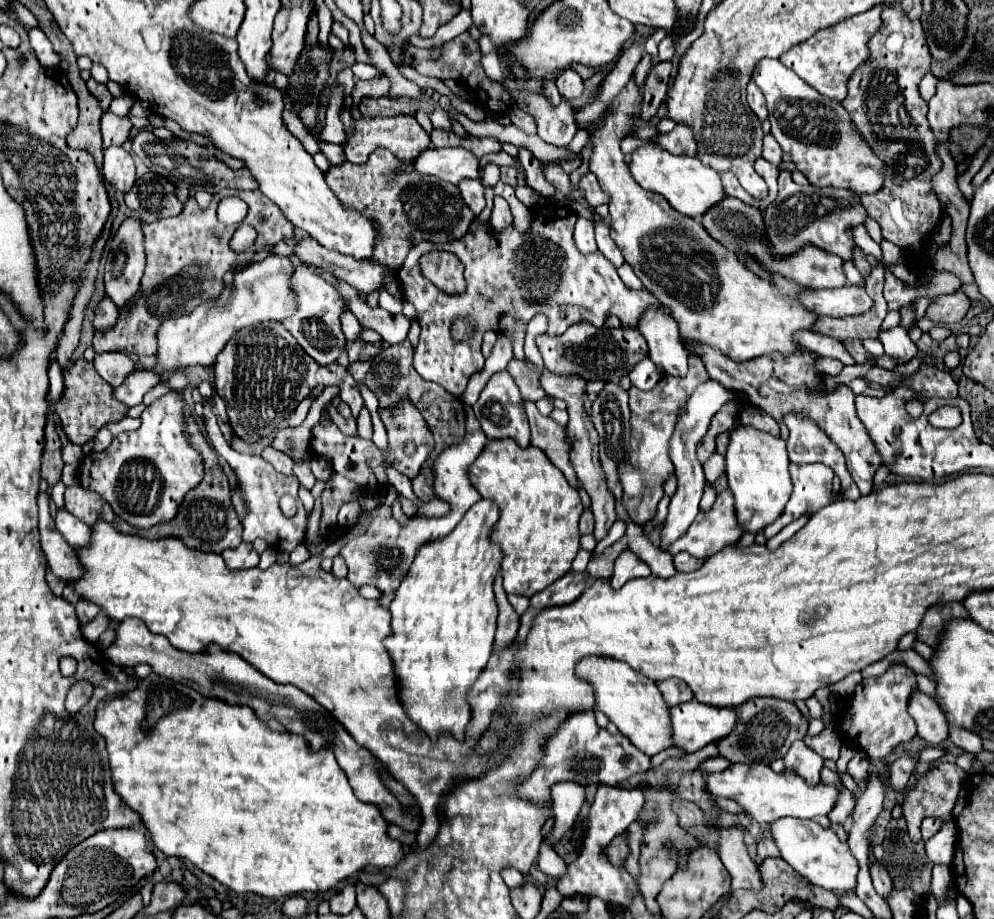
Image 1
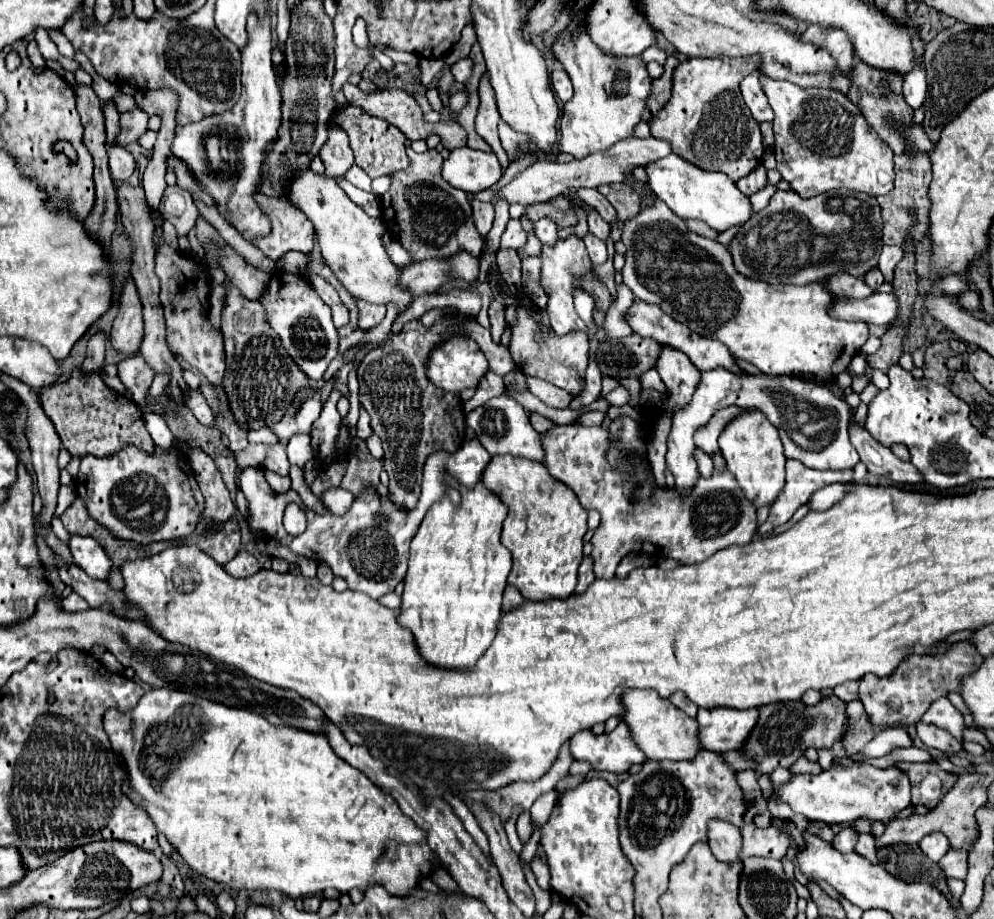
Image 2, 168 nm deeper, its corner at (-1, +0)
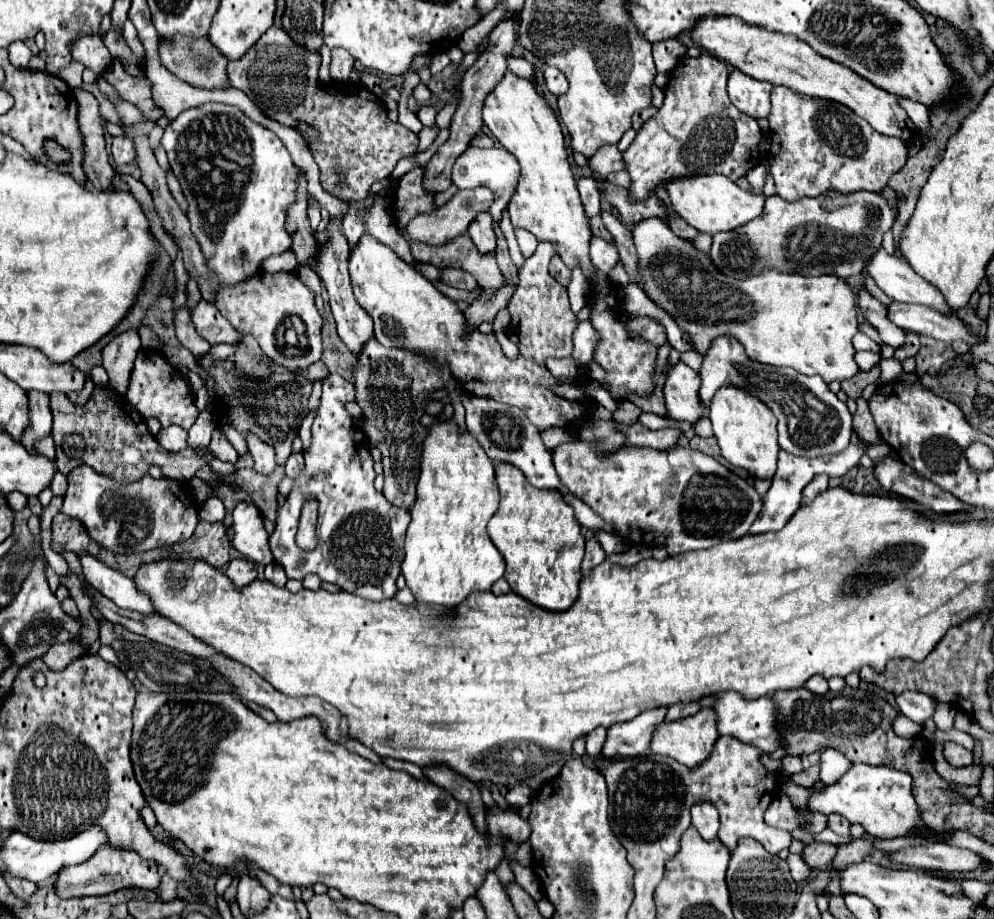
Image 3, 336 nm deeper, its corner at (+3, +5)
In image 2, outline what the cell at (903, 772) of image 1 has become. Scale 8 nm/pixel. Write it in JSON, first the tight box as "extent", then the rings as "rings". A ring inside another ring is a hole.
{"extent":[772,763,910,823],"rings":[[[868,763],[838,767],[834,765],[820,775],[792,775],[790,781],[780,787],[772,785],[772,797],[776,803],[786,803],[794,813],[800,813],[812,821],[824,823],[854,823],[858,817],[872,821],[892,821],[900,809],[910,805],[910,781],[898,767],[872,767]]]}

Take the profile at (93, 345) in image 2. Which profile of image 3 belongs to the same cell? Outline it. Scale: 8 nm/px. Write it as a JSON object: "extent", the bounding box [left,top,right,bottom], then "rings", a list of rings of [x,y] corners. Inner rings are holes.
{"extent":[68,376,94,406],"rings":[[[88,376],[88,380],[86,380],[84,388],[82,388],[80,392],[72,392],[72,394],[68,394],[68,398],[70,398],[74,404],[82,406],[82,404],[86,404],[86,402],[88,402],[88,398],[90,398],[92,390],[94,390],[94,382],[92,382],[92,380],[90,380],[90,376]]]}

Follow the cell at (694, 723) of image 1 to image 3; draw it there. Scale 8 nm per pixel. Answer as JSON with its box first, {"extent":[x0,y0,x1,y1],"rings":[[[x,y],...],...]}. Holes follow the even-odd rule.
{"extent":[714,692,782,752],"rings":[[[720,692],[716,694],[716,700],[718,704],[714,706],[714,710],[718,712],[718,732],[724,736],[724,734],[730,734],[746,744],[754,744],[756,748],[764,750],[764,752],[774,752],[778,748],[782,748],[782,734],[780,730],[776,728],[776,722],[778,722],[778,710],[776,710],[776,704],[770,696],[762,696],[762,698],[756,698],[756,700],[746,700],[742,694],[738,692]]]}

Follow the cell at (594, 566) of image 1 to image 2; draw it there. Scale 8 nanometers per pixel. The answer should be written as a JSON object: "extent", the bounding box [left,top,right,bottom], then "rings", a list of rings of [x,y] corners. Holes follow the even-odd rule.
{"extent":[540,425,758,579],"rings":[[[554,425],[550,431],[540,433],[540,441],[546,453],[548,471],[568,485],[580,499],[584,509],[596,509],[600,513],[600,527],[592,537],[592,561],[594,575],[598,579],[614,579],[616,567],[628,553],[646,553],[672,557],[684,565],[702,563],[718,549],[730,545],[748,545],[758,529],[756,509],[742,497],[738,483],[730,477],[730,471],[714,471],[712,479],[698,479],[694,493],[682,501],[672,489],[654,487],[648,501],[632,501],[634,485],[644,479],[642,463],[636,461],[636,475],[624,477],[616,473],[604,459],[608,445],[608,429],[582,427],[582,425]]]}

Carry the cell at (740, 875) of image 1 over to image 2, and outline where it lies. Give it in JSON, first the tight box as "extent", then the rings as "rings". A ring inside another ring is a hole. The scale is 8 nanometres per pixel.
{"extent":[708,821,742,863],"rings":[[[710,821],[708,829],[708,845],[718,861],[736,863],[742,861],[742,831],[740,827],[724,821]]]}

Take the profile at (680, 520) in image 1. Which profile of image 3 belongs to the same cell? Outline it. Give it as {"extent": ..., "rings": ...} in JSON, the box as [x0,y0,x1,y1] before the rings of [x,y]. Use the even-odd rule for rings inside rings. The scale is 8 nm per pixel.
{"extent":[699,336,852,456],"rings":[[[718,336],[712,340],[699,370],[701,376],[700,398],[704,410],[708,410],[714,392],[724,384],[734,384],[750,394],[758,396],[778,418],[778,442],[780,448],[796,456],[826,456],[838,454],[850,444],[852,414],[846,404],[828,390],[828,384],[820,376],[802,376],[792,368],[764,366],[750,360],[744,346],[734,336]]]}

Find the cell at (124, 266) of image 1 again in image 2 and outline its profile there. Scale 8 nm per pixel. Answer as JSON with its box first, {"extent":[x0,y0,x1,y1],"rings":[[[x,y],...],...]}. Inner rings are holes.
{"extent":[110,279,142,353],"rings":[[[128,279],[122,287],[118,315],[112,325],[110,339],[114,347],[122,353],[138,353],[142,341],[142,303],[138,297],[138,289],[132,279]]]}

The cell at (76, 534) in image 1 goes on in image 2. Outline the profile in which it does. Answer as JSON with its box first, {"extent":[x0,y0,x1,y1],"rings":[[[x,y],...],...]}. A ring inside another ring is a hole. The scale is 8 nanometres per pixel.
{"extent":[70,533,112,579],"rings":[[[72,533],[70,535],[70,551],[74,561],[94,579],[108,579],[108,573],[112,569],[112,561],[104,553],[104,549],[98,545],[94,537],[82,537]]]}

